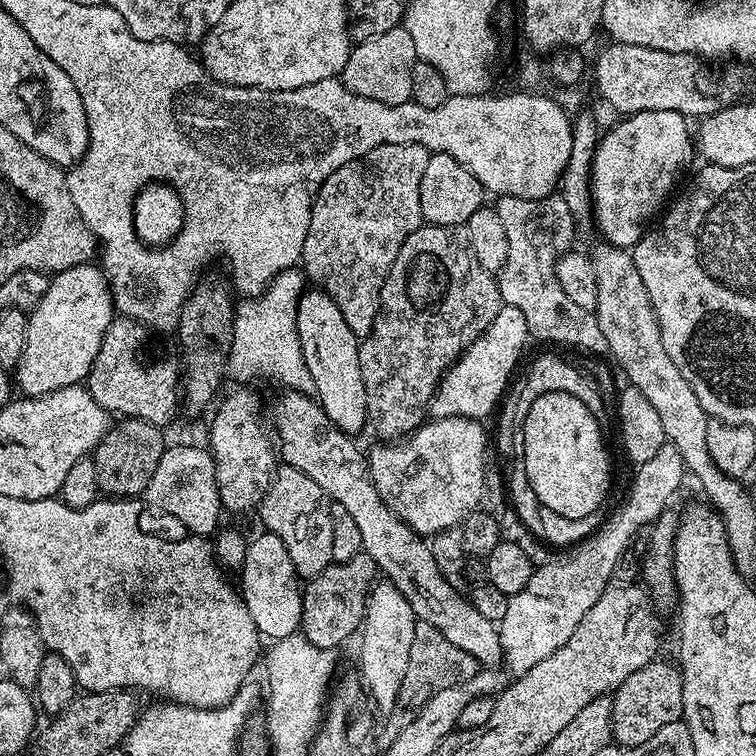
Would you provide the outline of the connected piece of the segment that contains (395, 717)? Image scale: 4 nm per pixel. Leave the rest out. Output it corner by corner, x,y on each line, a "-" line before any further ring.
417,620
414,630
414,642
410,642
410,662
406,662
406,674
402,674
402,686
398,690
396,709
387,713
384,729
379,729
378,744
381,749
390,746
406,726
410,726
412,716
431,696
438,694
438,690
446,690
446,686
460,684
468,680
478,671
478,665
474,657
466,654
466,650
458,650
454,642
442,638
434,626
430,626
425,620

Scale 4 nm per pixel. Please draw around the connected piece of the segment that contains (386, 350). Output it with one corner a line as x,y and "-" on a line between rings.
424,224
406,242
402,242
402,250
398,250
398,258
394,258
394,266
384,283
384,289
380,295
380,313
374,322
368,336
360,340
360,365
362,366
362,386
366,386
366,406
368,407
368,418
370,428
380,435
379,439
384,442
399,442
412,435
421,424
425,423
430,412
432,395
436,393
436,387
444,373
456,363
456,360
471,346
482,333
488,329
490,322
498,314
502,303
500,298
500,285
493,273
482,270
474,258
474,254
468,248
463,239
456,237
457,233
450,228
443,228
437,224

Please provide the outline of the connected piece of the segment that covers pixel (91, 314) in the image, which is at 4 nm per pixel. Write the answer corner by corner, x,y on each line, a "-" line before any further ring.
89,262
55,273
48,281
46,294
42,294
35,308
31,309
26,330
26,346
22,350
19,364
14,369
15,387
19,391
21,388
24,396
45,396
54,390
87,381
94,366
94,358
98,358
102,338
113,319
112,291
103,267

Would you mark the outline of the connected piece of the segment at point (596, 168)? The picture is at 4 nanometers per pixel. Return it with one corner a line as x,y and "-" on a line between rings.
674,110
634,112
625,115
621,120
624,120
621,124
614,125
608,133
605,131
599,137
592,166
592,211
594,224
600,227
601,234
605,236
603,239
616,248
631,250
644,237
650,224
648,219
652,215
655,217
673,195
672,187
675,186
676,179
691,162
692,152
694,156
694,136
690,128
688,132
689,121

